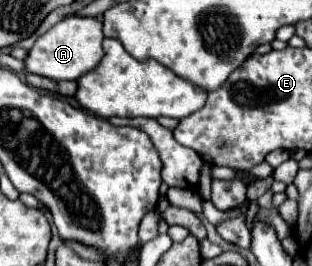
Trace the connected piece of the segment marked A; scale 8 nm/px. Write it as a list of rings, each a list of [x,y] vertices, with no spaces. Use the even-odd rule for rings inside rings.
[[[65,17],[53,25],[45,35],[41,35],[25,57],[25,71],[41,77],[51,77],[53,81],[79,79],[87,71],[95,69],[103,57],[103,31],[101,23],[91,17]]]

